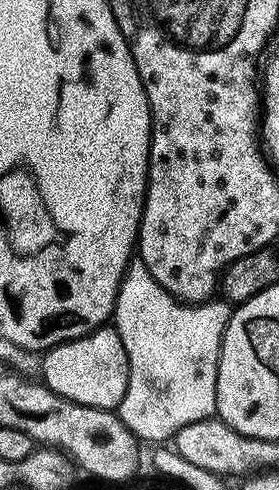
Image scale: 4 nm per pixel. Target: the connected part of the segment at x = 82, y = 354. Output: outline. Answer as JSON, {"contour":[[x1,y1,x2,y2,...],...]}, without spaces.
{"contour":[[102,326,85,336,57,344,44,353,40,360,39,376,44,385,55,394,76,404,88,408,113,410,120,405,123,394,127,394,129,381,127,350,123,350,123,342,117,329,112,326]]}

